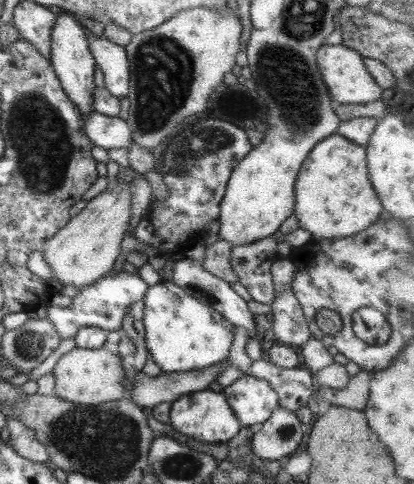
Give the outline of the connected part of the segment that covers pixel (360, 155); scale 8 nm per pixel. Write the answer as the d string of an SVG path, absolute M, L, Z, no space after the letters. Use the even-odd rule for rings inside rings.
M334 133L317 142L303 160L295 179L295 202L292 214L297 218L298 227L309 232L310 240L340 239L357 234L371 226L381 214L379 200L369 184L365 155L364 146L353 144L343 136Z

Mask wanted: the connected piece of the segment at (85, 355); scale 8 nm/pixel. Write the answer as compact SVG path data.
M73 347L57 360L51 370L54 376L54 395L80 405L96 405L124 398L127 391L123 385L125 377L120 360L124 359L103 347L94 350Z

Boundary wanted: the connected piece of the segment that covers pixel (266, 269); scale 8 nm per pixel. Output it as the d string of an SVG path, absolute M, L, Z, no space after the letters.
M274 234L253 243L231 247L229 266L237 274L237 282L247 290L249 296L251 296L251 300L255 300L259 304L269 305L274 299L274 288L270 270L271 263L276 259L276 242L281 241L281 239L281 235Z

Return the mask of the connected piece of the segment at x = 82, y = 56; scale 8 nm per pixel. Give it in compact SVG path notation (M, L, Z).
M59 13L53 28L51 29L50 40L50 63L56 74L57 81L65 95L82 114L83 119L92 113L90 106L91 96L96 88L93 83L93 55L89 53L89 45L85 39L83 27L79 22L69 14Z

